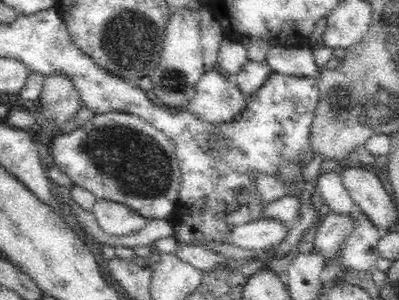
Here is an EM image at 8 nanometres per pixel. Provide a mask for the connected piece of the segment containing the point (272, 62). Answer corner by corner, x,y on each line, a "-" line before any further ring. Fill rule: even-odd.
274,44
268,50
266,63
274,72
317,80
321,67
316,64
312,51
308,44
302,47

